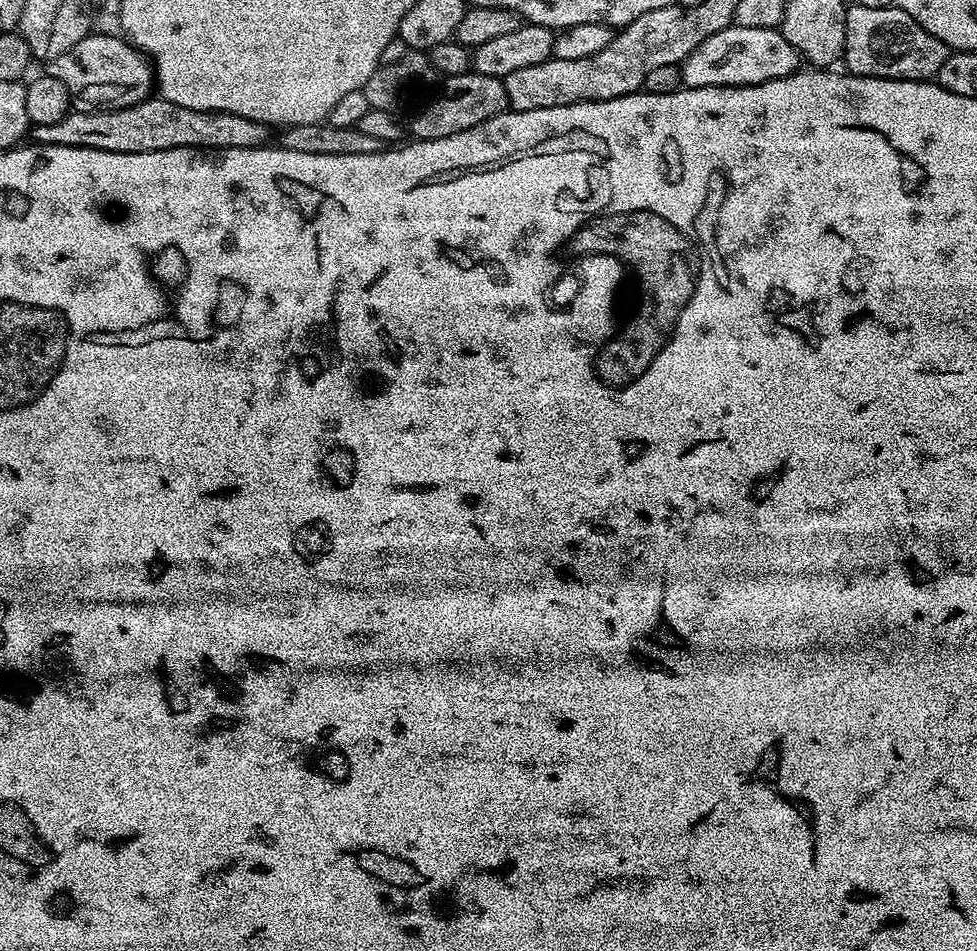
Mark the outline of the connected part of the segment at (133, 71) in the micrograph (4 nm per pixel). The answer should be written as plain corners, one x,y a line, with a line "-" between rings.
86,35
82,42
70,46
66,54
58,54
58,58
47,61
47,75
58,78
58,82
66,86
75,111
129,108
141,104
153,95
152,61
127,39
116,36

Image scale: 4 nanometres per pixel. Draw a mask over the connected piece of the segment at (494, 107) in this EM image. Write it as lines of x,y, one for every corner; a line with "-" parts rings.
469,70
457,76
447,77
443,83
440,93
412,120
412,132
416,140
446,138
450,134
470,130
490,118
502,115
508,108
506,86
501,77

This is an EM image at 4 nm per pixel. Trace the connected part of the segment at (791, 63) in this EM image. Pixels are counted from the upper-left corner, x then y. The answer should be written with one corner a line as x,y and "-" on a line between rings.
737,28
718,30
706,38
694,54
684,59
680,78
685,88
741,88
790,76
802,61
784,35
775,28

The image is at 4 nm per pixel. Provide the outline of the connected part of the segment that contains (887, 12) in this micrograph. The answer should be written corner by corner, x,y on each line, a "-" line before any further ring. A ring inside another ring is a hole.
849,3
846,7
846,42
844,43
844,55
842,64
851,75
877,76
880,80
926,80
931,81
942,70
950,50
934,34
922,30
910,14
906,14
901,8
889,6
875,8
874,6
854,6

